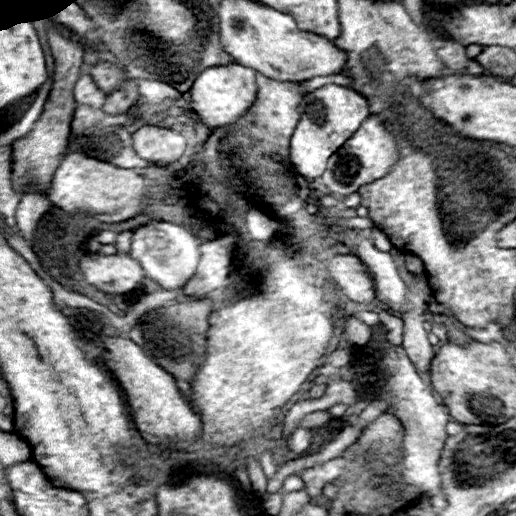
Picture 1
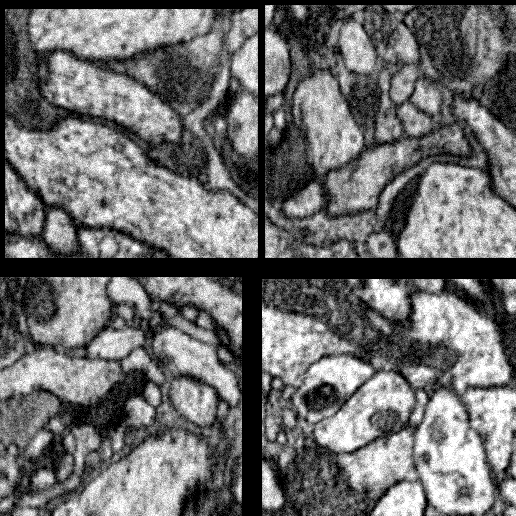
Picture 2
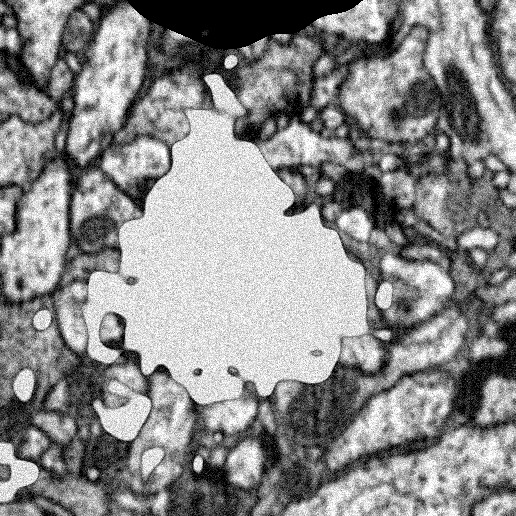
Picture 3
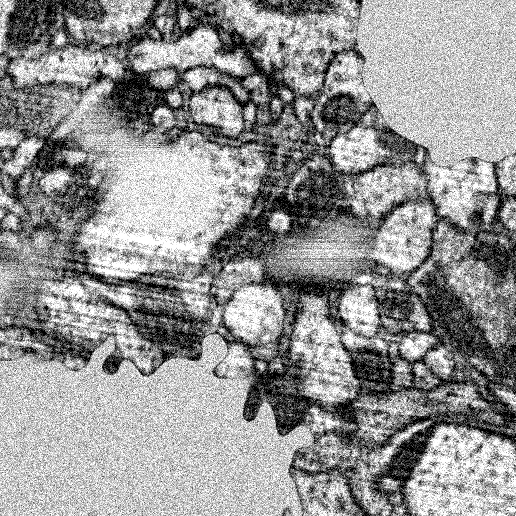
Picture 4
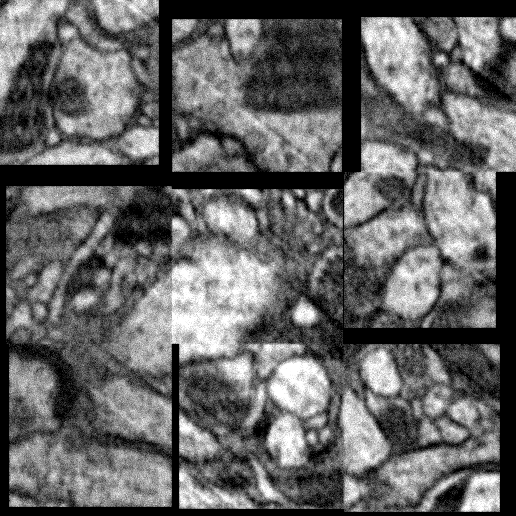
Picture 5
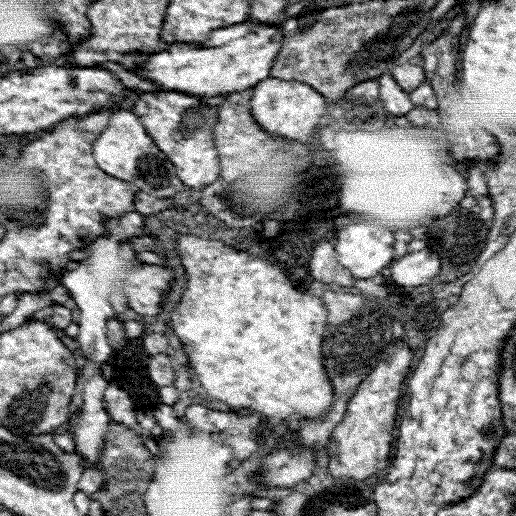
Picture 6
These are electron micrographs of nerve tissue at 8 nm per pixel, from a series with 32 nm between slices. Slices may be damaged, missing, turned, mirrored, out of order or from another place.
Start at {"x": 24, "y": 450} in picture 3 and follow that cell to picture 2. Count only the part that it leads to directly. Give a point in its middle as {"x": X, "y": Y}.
{"x": 426, "y": 98}

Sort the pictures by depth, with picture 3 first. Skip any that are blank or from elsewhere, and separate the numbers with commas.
3, 6, 4, 5, 1, 2

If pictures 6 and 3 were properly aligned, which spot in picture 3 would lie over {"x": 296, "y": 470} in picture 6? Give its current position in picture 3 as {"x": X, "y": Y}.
{"x": 444, "y": 347}

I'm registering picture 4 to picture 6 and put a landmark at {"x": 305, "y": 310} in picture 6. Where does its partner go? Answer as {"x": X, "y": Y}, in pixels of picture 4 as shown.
{"x": 197, "y": 255}

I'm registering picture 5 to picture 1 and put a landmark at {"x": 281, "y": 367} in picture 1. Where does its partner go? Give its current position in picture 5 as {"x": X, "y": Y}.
{"x": 163, "y": 316}

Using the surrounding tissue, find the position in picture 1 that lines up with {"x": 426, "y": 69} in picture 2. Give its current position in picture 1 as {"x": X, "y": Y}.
{"x": 136, "y": 76}

